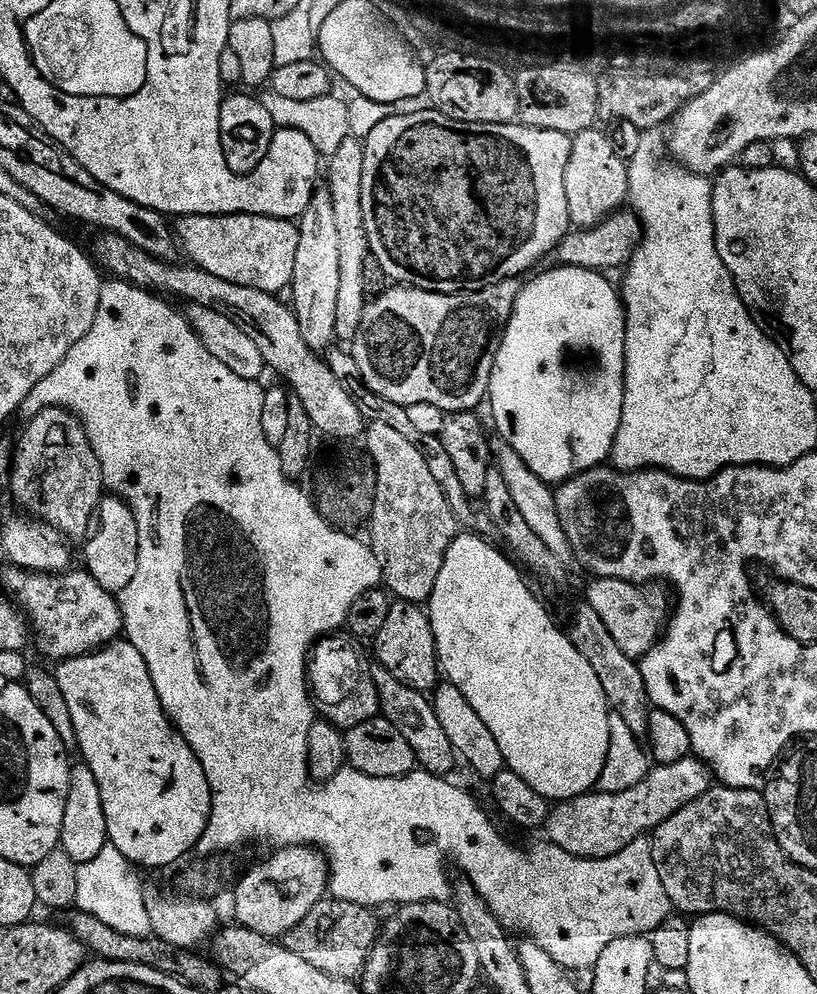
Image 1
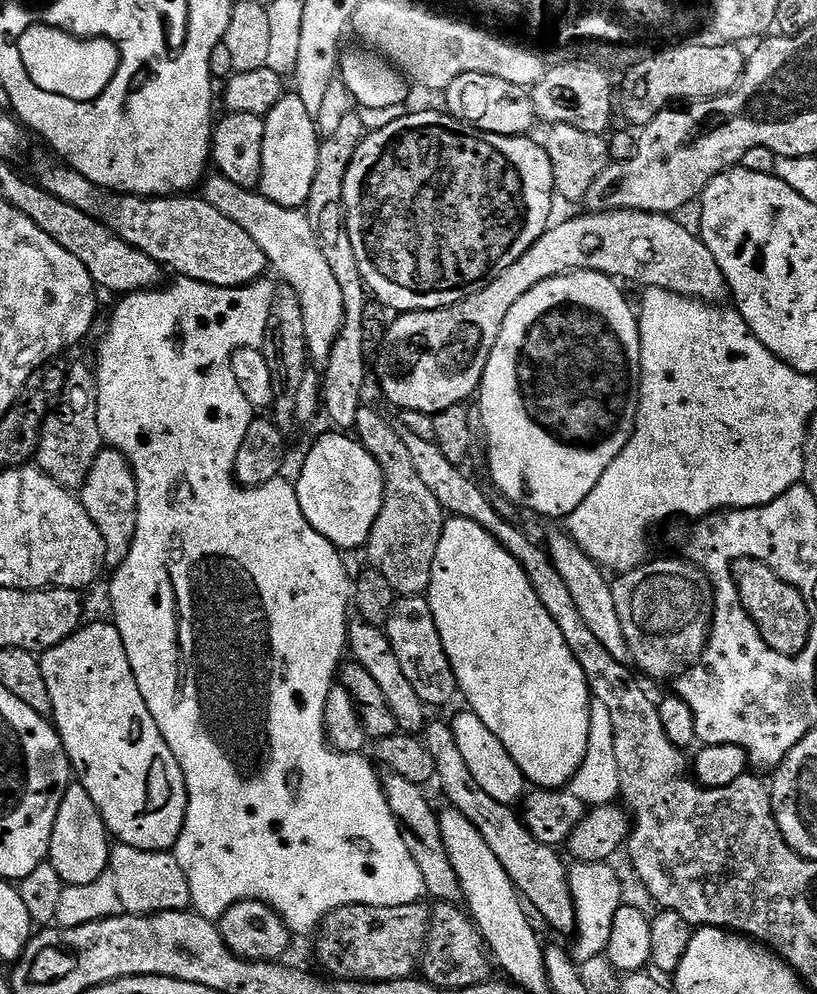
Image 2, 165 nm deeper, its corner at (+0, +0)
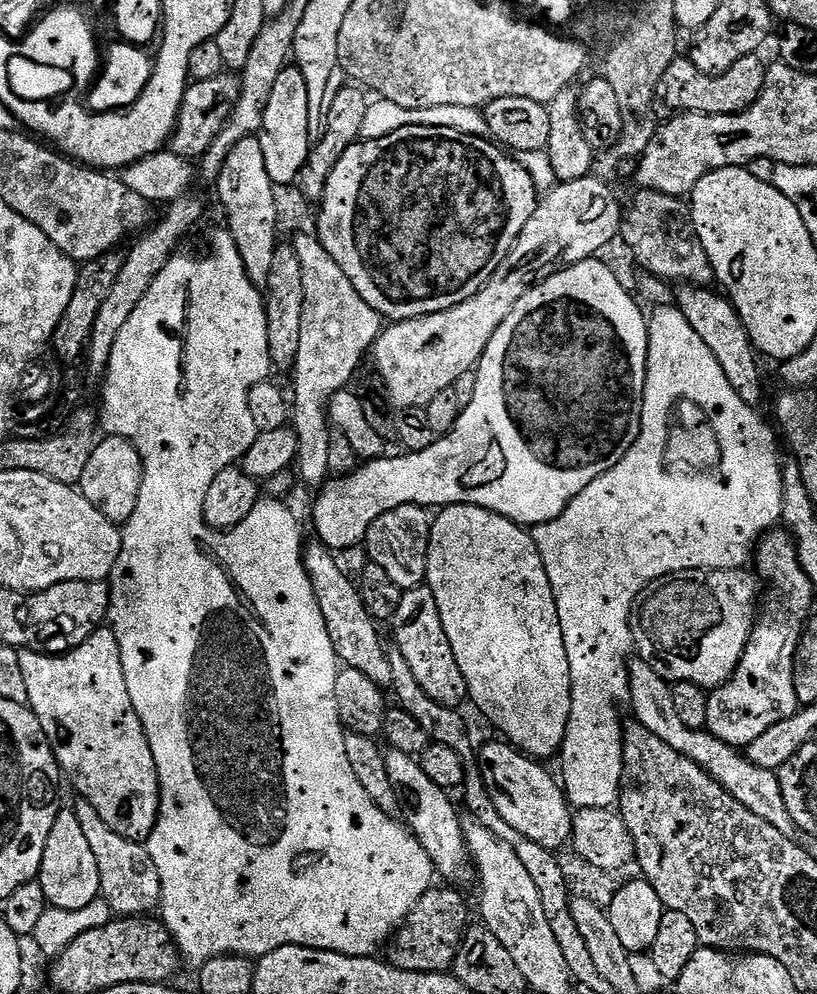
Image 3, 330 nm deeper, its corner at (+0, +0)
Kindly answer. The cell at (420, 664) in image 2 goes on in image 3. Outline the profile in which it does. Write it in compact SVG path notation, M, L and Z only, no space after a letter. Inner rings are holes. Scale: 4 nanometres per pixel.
M427 586L409 588L405 591L402 603L390 621L394 647L406 658L406 666L414 670L414 678L418 678L418 686L447 708L459 709L460 703L468 700L466 678L462 678L462 670L458 670L458 658L454 658L454 650L450 646L450 638L446 638L446 626L442 626L442 614L438 614L438 602Z

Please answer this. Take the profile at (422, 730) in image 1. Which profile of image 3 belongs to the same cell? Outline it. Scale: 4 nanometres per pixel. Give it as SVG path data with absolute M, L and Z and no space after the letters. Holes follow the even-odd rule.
M319 542L309 543L304 551L304 565L308 577L312 580L314 594L318 598L318 606L322 606L322 618L326 618L326 628L330 630L330 640L334 642L334 650L340 658L341 665L362 670L370 682L381 686L391 685L394 670L390 670L388 648L380 637L377 621L366 610L364 600L360 597L357 581L352 580L340 569L335 560L333 549Z

